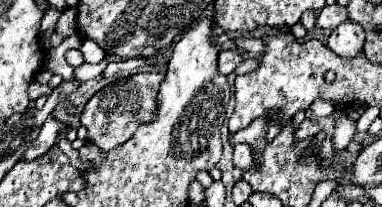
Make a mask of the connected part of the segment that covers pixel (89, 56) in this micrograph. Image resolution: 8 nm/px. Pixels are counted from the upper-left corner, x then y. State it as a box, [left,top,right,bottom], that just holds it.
[82,40,106,64]

